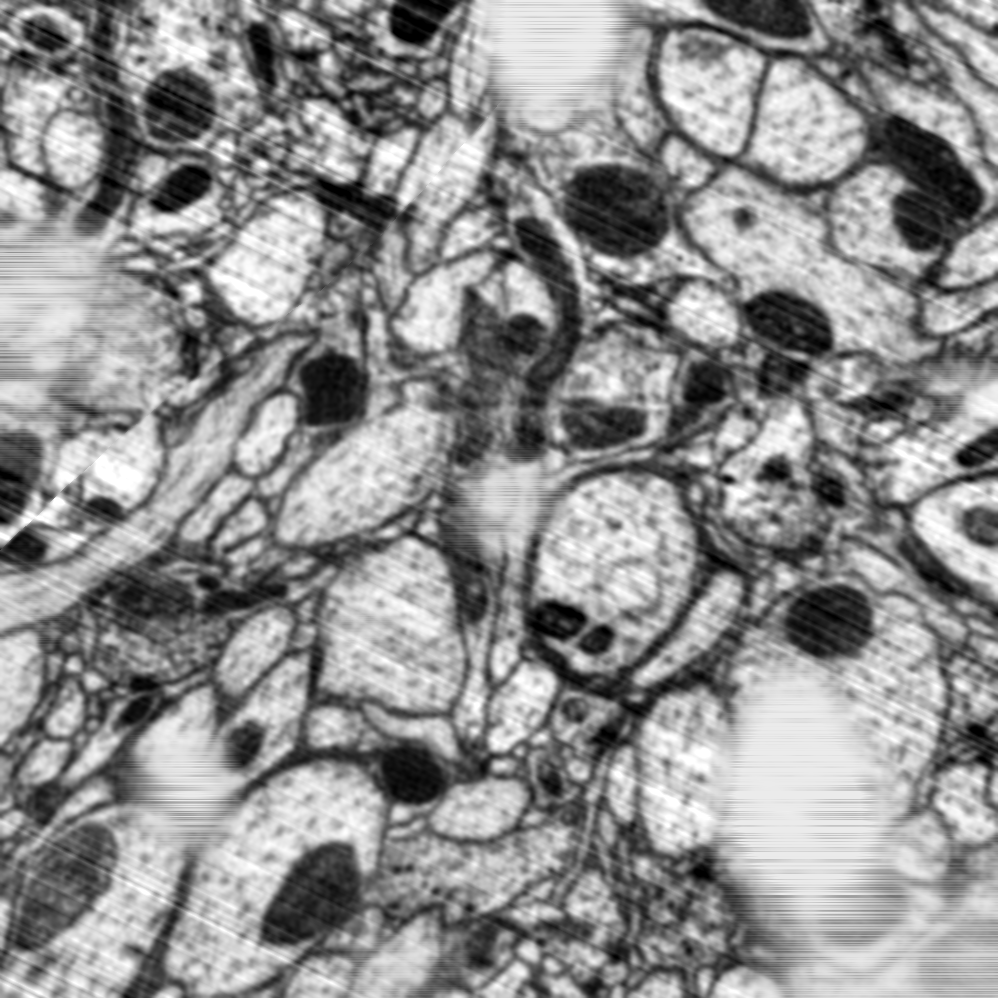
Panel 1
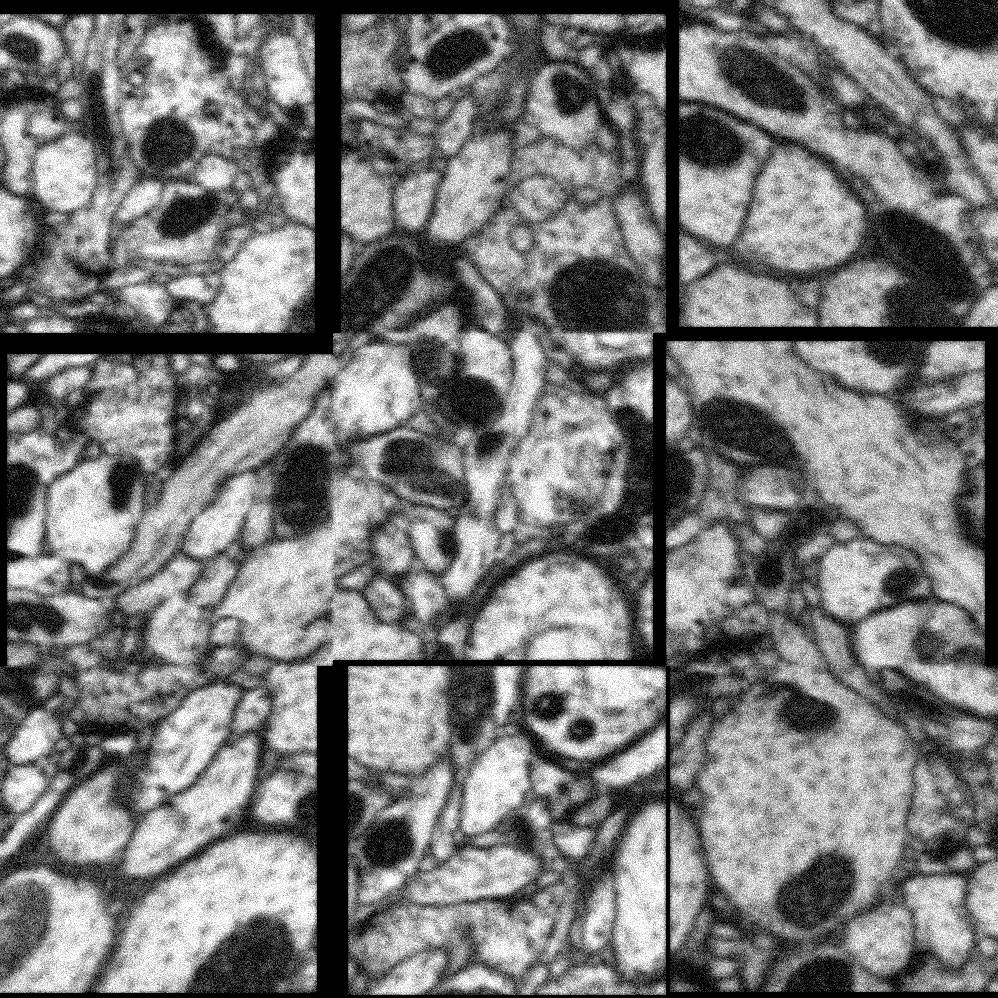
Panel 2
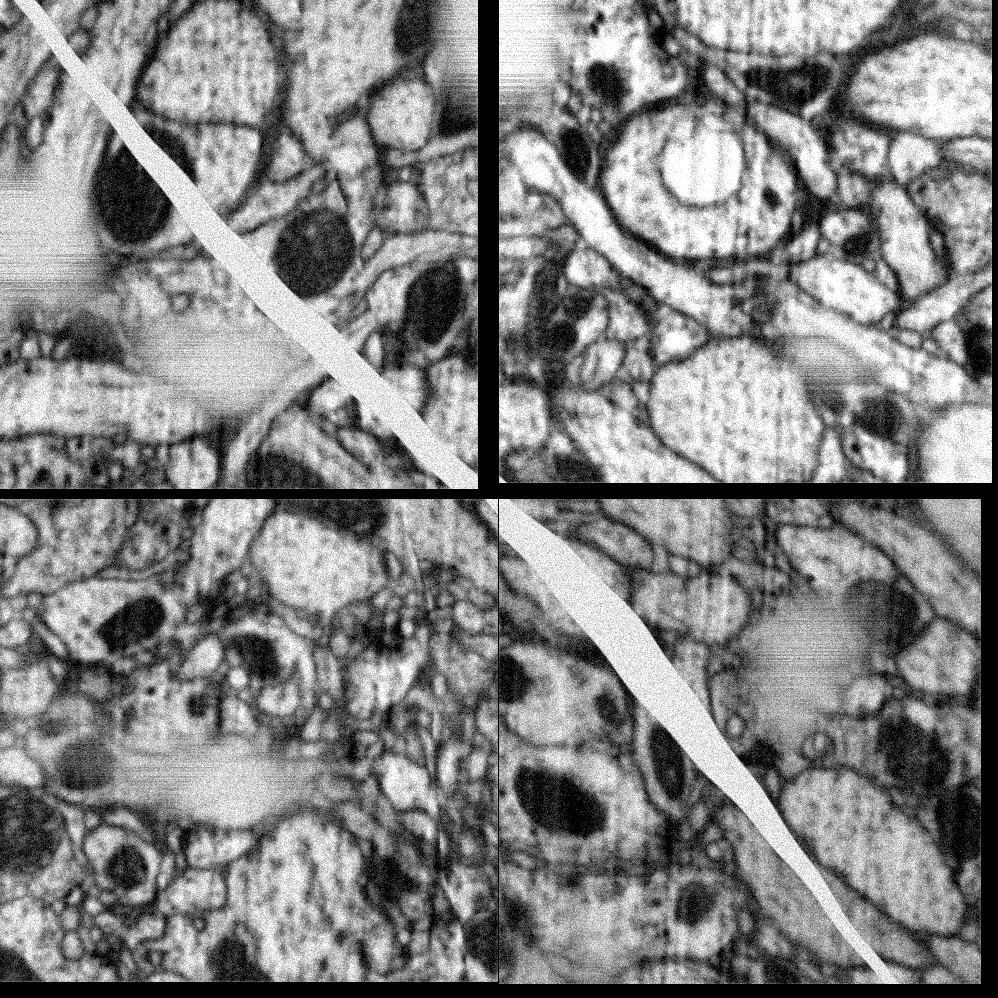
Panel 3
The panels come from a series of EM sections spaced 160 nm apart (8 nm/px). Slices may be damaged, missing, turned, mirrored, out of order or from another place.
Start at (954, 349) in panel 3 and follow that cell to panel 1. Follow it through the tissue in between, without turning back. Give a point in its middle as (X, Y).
(484, 810)

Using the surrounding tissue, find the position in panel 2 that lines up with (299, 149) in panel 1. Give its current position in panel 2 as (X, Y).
(286, 200)

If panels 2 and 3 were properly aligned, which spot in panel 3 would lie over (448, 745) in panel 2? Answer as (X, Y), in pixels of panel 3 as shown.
(795, 327)

